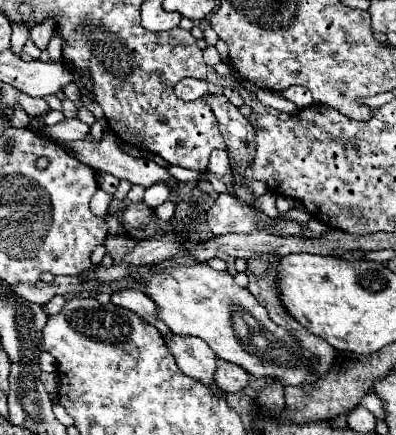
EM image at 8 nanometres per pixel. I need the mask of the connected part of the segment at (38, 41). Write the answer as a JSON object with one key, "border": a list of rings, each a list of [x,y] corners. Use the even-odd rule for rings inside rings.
{"border":[[[47,17],[47,19],[39,21],[39,23],[31,29],[31,39],[35,41],[35,45],[37,45],[37,47],[45,49],[45,47],[47,47],[47,43],[49,43],[49,39],[51,39],[51,35],[53,35],[53,31],[55,31],[53,19],[51,19],[51,17]]]}

